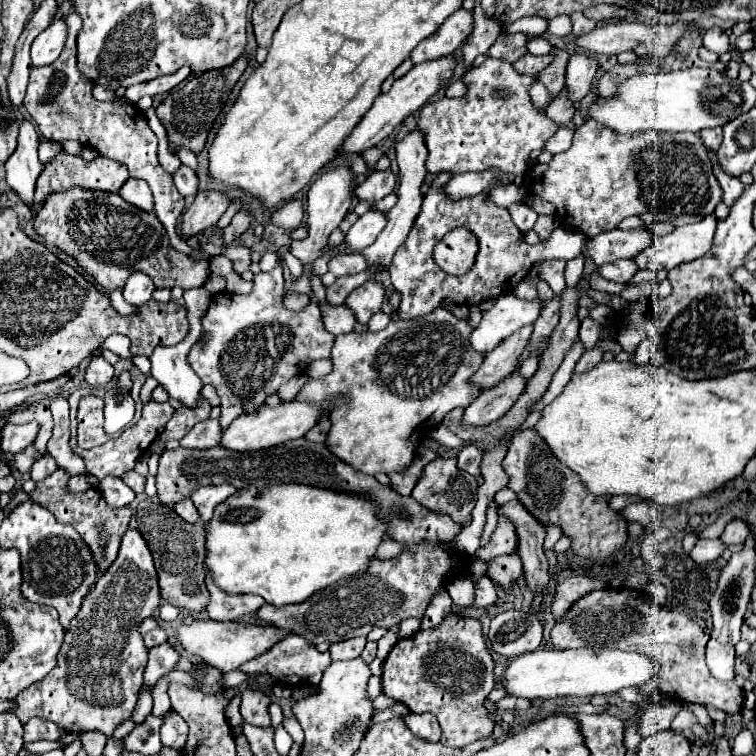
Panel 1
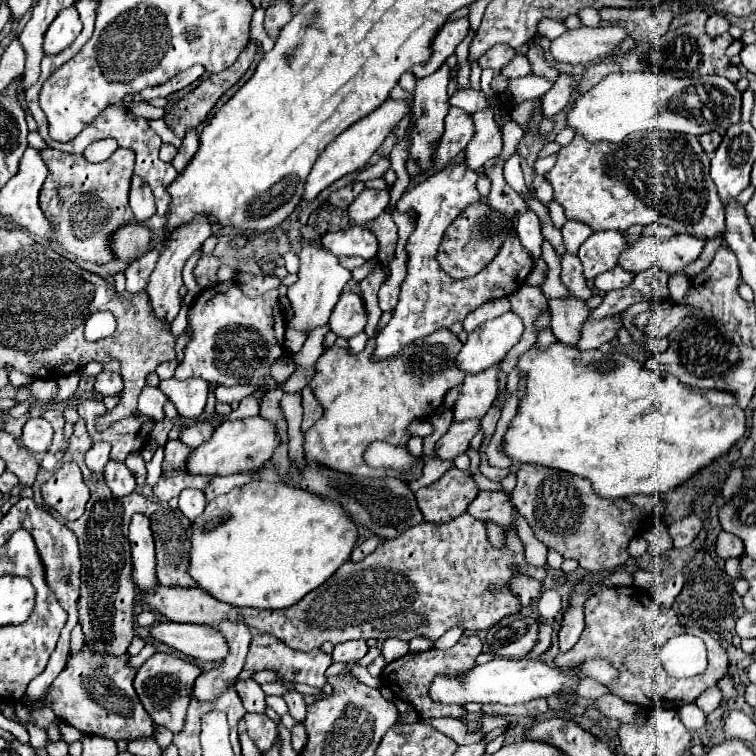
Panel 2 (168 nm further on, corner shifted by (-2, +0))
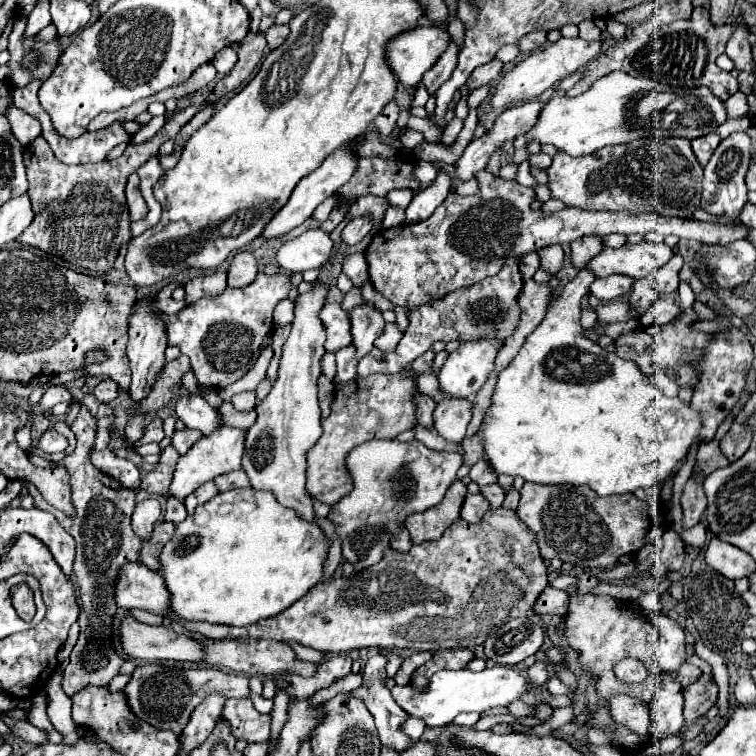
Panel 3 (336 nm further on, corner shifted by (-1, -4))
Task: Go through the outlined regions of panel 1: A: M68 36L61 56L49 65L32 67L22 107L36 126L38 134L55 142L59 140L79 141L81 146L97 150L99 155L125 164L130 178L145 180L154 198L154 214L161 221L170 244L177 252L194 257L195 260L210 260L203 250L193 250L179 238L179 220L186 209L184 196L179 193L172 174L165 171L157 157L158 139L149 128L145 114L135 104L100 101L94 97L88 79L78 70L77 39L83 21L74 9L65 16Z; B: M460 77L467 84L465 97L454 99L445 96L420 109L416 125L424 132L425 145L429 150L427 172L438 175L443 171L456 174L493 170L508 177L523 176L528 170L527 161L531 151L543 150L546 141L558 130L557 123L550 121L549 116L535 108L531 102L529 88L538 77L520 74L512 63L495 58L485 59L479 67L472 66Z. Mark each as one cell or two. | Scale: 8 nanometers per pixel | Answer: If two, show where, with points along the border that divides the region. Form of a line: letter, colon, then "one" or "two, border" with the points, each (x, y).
A: one
B: one

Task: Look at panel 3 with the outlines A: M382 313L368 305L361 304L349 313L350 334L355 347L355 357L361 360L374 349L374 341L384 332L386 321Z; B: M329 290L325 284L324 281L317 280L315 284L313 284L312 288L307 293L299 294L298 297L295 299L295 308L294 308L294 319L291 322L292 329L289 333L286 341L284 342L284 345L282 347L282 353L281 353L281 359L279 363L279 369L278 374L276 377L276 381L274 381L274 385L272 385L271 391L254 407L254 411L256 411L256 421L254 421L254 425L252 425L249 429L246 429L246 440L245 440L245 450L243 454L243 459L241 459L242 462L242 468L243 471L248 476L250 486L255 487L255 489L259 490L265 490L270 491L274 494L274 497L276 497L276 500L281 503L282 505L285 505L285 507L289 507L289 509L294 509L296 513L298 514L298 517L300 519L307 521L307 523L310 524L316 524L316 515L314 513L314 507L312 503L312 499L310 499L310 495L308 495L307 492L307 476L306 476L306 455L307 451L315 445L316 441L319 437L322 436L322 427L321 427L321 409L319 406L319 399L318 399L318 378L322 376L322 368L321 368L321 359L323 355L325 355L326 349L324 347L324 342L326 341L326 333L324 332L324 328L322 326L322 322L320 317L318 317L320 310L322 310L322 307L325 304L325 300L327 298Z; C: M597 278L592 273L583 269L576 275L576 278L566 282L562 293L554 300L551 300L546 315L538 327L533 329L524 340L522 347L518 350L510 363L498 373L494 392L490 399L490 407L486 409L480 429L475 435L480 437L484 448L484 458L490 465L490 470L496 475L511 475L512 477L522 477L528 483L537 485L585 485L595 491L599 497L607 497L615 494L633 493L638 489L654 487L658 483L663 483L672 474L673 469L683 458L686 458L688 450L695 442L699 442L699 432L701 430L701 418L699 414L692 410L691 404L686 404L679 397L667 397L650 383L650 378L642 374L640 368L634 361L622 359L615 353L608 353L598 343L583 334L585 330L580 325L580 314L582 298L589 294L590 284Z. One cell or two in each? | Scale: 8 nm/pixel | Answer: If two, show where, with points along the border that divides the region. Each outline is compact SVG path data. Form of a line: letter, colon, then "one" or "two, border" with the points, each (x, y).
A: one
B: one
C: one

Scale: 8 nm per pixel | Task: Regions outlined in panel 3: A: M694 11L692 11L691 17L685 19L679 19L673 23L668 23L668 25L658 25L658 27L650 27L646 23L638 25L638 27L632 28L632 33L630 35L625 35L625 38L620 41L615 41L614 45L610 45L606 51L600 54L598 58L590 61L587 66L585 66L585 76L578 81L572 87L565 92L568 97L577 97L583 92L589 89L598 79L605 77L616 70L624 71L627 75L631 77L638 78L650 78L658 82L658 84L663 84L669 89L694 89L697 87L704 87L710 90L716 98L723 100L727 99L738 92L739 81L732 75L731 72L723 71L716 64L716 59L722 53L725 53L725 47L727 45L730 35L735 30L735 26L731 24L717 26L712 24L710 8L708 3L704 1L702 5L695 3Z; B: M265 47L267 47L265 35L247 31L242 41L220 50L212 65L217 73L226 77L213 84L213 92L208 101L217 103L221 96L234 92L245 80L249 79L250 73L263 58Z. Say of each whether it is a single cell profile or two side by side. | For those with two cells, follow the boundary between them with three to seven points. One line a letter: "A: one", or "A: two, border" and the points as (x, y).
A: one
B: two, border (239, 43), (236, 50), (237, 60), (227, 75)

